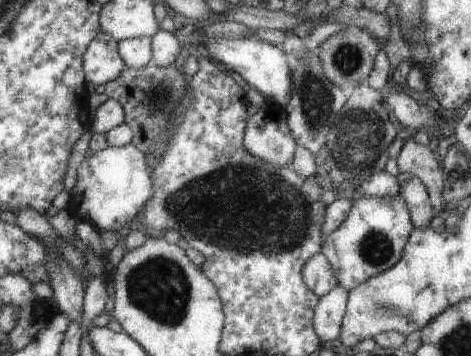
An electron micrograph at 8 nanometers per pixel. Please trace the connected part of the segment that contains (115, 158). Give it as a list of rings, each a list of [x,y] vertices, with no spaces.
[[[133,142],[123,147],[108,145],[78,166],[68,208],[78,220],[89,221],[97,231],[117,231],[135,219],[143,204],[153,195],[152,185],[152,170],[147,157]]]

